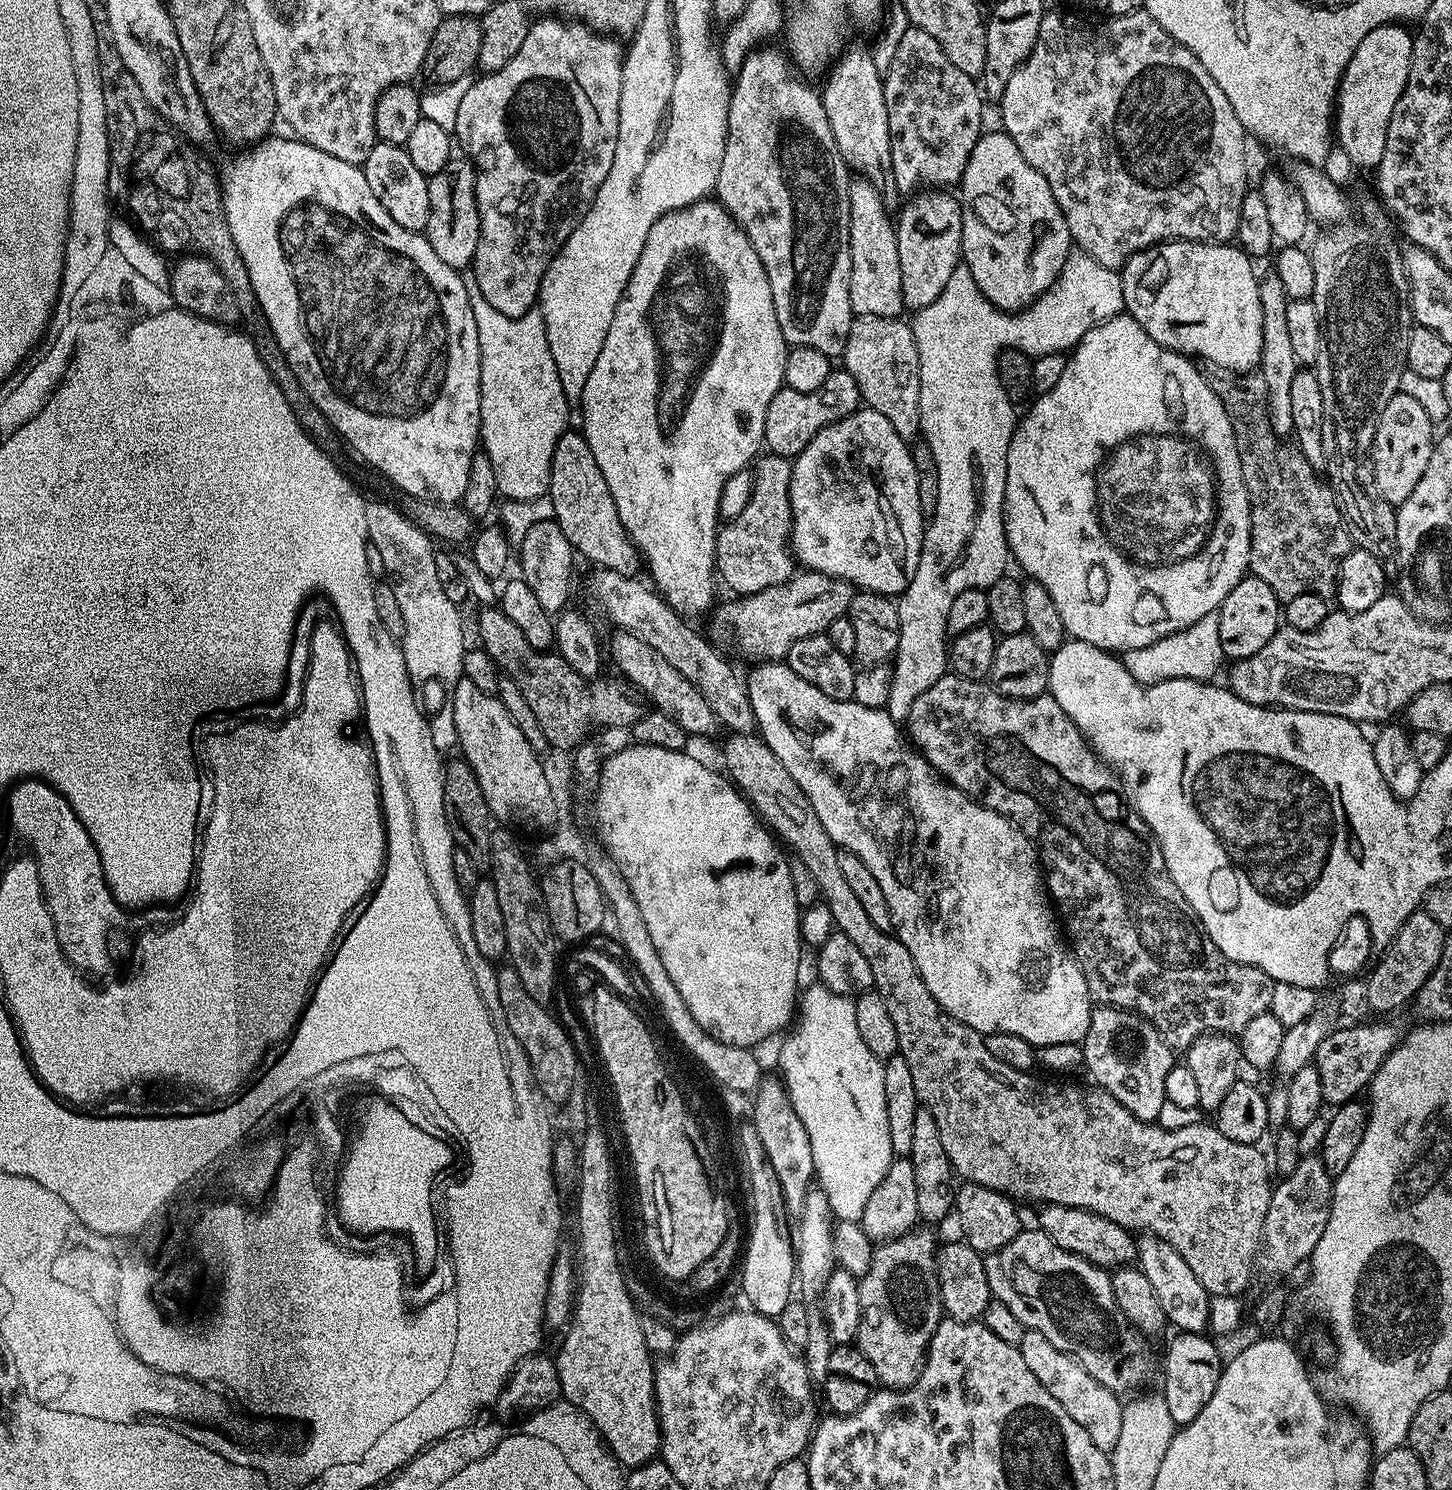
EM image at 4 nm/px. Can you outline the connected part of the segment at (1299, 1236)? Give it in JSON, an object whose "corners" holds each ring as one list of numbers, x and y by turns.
{"corners":[[1305,1155,1300,1164,1294,1170,1294,1174,1281,1179,1272,1189,1272,1201,1266,1210,1266,1222,1262,1233,1262,1258,1264,1254,1264,1268,1272,1278,1281,1278,1287,1272,1295,1272,1301,1267,1300,1264,1309,1259,1318,1246,1318,1238,1322,1236,1322,1230,1328,1221,1328,1205,1332,1196,1333,1177,1328,1177,1322,1161,1315,1155]]}

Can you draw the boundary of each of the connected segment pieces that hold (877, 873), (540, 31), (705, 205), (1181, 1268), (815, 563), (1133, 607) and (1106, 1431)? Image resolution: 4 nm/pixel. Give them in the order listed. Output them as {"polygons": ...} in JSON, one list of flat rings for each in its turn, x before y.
{"polygons":[[[766,662,753,668,756,669,746,676,746,687,756,715,759,735,768,743,770,750,774,750,782,766,790,770,790,778,798,782,806,798,810,798,810,806,814,806,822,826,826,826,826,834,830,834,832,841,841,849,858,854,858,858,866,862,866,870,874,874,878,886,882,886,882,894,886,896,886,906,889,907,894,935,903,942,906,950,910,950,910,958,914,958,922,974,922,982,926,982,930,994,941,1008,951,1014,955,1020,962,1021,981,1034,989,1032,1018,1034,1018,1038,1026,1038,1026,1042,1030,1042,1033,1046,1079,1045,1084,1035,1088,1033,1094,1004,1088,995,1084,969,1077,964,1075,955,1066,947,1065,937,1058,927,1058,916,1054,911,1053,901,1042,887,1042,864,1038,859,1037,849,1030,843,1027,834,1016,827,1007,816,990,810,985,804,961,792,956,785,948,783,916,751,915,747,906,743,902,732,900,737,900,732,896,729,899,728,897,721,892,720,887,711,867,708,857,704,854,699,831,700,826,694,822,694,822,690,818,690,818,686,810,686,806,678,798,678,798,674,794,674,794,670,790,670,784,662]],[[556,18,539,20,542,21,538,24,533,23,529,27,526,42,522,42,518,54,514,54,514,58,510,58,510,62,506,62,502,70,481,75,479,77,481,80,477,79,470,86,470,90,466,90,466,98,462,98,462,103,458,105,458,122,454,133,459,147,460,144,464,147,465,154,469,156,467,159,475,168,474,193,480,236,470,265,470,273,472,272,473,278,476,279,474,288,498,314,504,314,514,320,533,311,540,295,540,283,550,262,560,253,560,247,566,242,566,238,570,238,580,219,590,210,602,182,606,182,606,174,610,174,610,166,614,166,614,150,620,121,620,86,624,81,622,52,612,45,615,43,611,39,593,34,578,22,572,22,569,23,572,24,569,27,563,27,559,24,561,21]],[[719,199,695,200,684,208,665,212,660,220,654,222,624,291,624,299,618,302,614,322,610,322,610,334,606,334,606,342,602,342,598,362,594,362,594,370,586,380,586,390,582,390,578,408,584,415,583,438,590,446,590,454,594,454,594,459,598,462,598,470,602,470,602,478,606,478,606,486,618,506,618,514,637,545,648,550,653,566,669,588,666,599,673,606,685,604,690,611,700,612,708,600,708,571,711,573,714,568,720,494,727,486,727,480,739,471,747,469,761,451,759,448,764,444,766,410,774,394,778,394,778,390,785,387,784,371,789,347,776,317,772,287,766,270,750,242,748,233,737,224,731,212]],[[1155,1238,1141,1239,1138,1244,1138,1264,1146,1278,1150,1278,1150,1286,1154,1286,1154,1294,1169,1325,1172,1323,1176,1330,1184,1334,1200,1334,1209,1327,1211,1306,1208,1292,1202,1282,1194,1278,1194,1270,1186,1266,1186,1260,1169,1244]],[[861,407,859,410,851,412,846,418,836,420,830,426,826,426,818,434,814,434,812,441,802,449,799,456,792,460,788,502,792,507,790,548,794,556,794,551,796,551,795,559,797,561,800,559,809,573,820,572,823,576,829,576,837,582,847,582,865,592,877,592,879,596,899,598,914,578,914,570,918,566,920,557,920,546,926,531,926,517,921,512,918,502,919,481,920,473,916,470,916,463,912,460,912,453,906,442,897,435,894,428,890,426,890,422,886,422,886,418,882,418,882,414,878,414,873,408]],[[1127,314,1119,316,1111,316,1109,320,1104,320,1100,324,1095,324,1088,333,1081,338,1079,344,1071,349,1068,365,1060,372,1060,377,1056,380,1056,385,1049,392,1044,392,1040,397,1037,395,1031,401,1032,409,1028,413,1019,417,1018,423,1012,429,1012,441,1008,447,1008,457,1006,458,1006,494,1004,495,1004,537,1008,540,1008,550,1011,559,1025,573,1027,579,1036,580,1046,590,1046,594,1050,594,1050,598,1054,598,1054,606,1058,606,1058,614,1062,614,1062,622,1064,623,1065,633,1071,639,1081,640,1095,648,1103,648,1104,651,1113,654,1123,654,1130,650,1138,650,1142,646,1150,646,1154,642,1158,642,1162,638,1169,636,1174,632,1180,632,1187,624,1193,624,1206,614,1216,612,1220,604,1226,598,1226,594,1230,594,1230,590,1234,590,1234,586,1238,586,1238,582,1244,579,1246,575,1248,538,1250,528,1251,505,1248,499,1248,489,1244,486,1242,478,1242,462,1238,454,1238,446,1236,445,1236,435,1232,429,1232,420,1228,417,1228,410,1224,403,1216,395,1216,389,1211,383,1204,381,1204,376,1195,368,1197,365,1193,363,1187,356,1182,356,1178,352,1172,352,1168,348,1163,348,1158,342,1154,342,1154,338,1150,338,1150,334,1146,334,1146,330,1142,330,1142,326,1138,321]],[[1028,1330,1018,1345,1022,1358,1026,1358,1026,1366,1030,1366,1030,1374,1050,1390,1053,1398,1090,1434,1090,1442,1103,1452,1112,1453,1114,1446,1118,1442,1118,1434,1122,1428,1122,1400,1117,1393,1111,1391,1098,1382,1087,1370,1080,1365,1076,1357,1071,1356,1069,1352,1058,1350,1042,1334]]]}

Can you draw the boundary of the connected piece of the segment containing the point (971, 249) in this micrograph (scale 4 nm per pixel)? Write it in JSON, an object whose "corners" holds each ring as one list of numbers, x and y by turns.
{"corners":[[997,130,997,132,985,131,981,135,980,141,976,143,974,150,968,156,968,161,964,167,964,177,958,185,958,195,960,198,960,209,962,210,962,246,960,247,962,264,963,267,970,270,970,274,974,278,978,290,982,290,982,294,986,299,996,308,1014,310,1019,306,1025,305,1027,302,1035,300,1040,293,1045,292,1058,278,1058,274,1066,262,1068,253,1073,251,1074,241,1070,230,1066,226,1066,218,1062,214,1062,210,1058,206,1058,202,1054,198,1050,186,1046,182,1046,178,1042,178,1042,174,1038,174,1038,170,1034,170,1034,166,1030,166,1030,162,1026,162,1026,158,1022,158,1018,146,1007,132,1003,130]]}

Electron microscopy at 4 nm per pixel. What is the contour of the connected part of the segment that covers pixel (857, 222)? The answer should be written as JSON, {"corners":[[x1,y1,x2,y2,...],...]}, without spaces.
{"corners":[[857,190,849,195,850,226,849,244,853,269,850,272,849,305,856,316,877,316,886,320,897,319,905,311,904,295,900,289,900,263,898,262,898,246,893,223,884,216,884,204,881,193,871,195,869,191]]}

